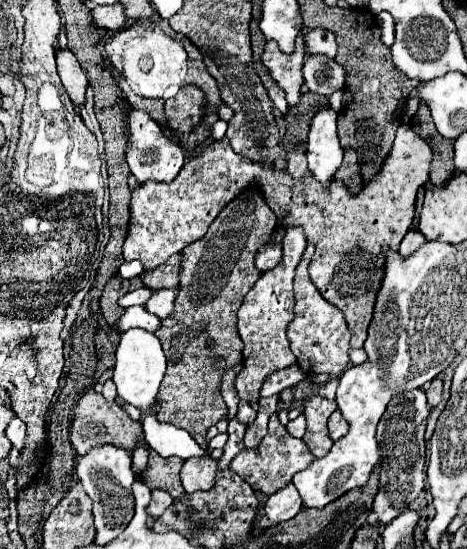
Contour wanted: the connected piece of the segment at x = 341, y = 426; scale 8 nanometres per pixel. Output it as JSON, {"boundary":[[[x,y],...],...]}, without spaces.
{"boundary":[[[339,410],[333,412],[331,418],[329,418],[329,436],[331,436],[331,440],[335,442],[335,440],[343,438],[347,434],[347,430],[349,430],[349,424],[343,420],[341,412]]]}

